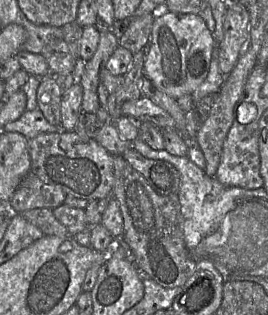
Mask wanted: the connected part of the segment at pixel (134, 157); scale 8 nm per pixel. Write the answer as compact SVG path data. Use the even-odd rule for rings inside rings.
M133 147L122 155L124 159L140 174L142 174L156 193L161 196L178 194L180 173L169 162L148 159Z

